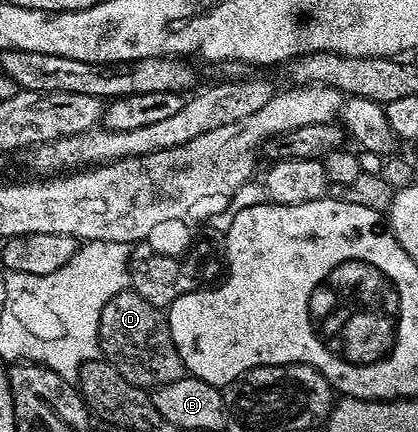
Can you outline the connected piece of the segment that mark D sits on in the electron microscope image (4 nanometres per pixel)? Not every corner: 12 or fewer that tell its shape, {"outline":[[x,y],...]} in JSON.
{"outline":[[130,288],[99,348],[148,392],[185,374],[166,313]]}

